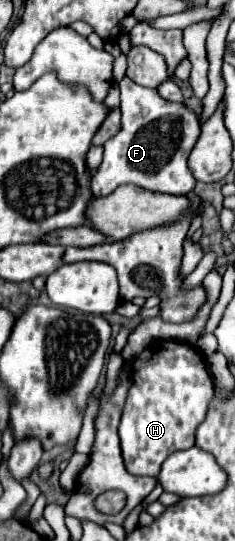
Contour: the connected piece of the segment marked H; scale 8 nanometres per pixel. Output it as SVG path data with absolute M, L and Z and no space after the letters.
M156 340L132 362L132 386L122 408L122 418L118 426L120 448L124 466L134 476L152 476L156 478L162 462L184 448L194 446L194 434L200 422L204 420L208 402L214 398L214 382L210 378L208 364L204 356L194 346L176 342L176 340Z

